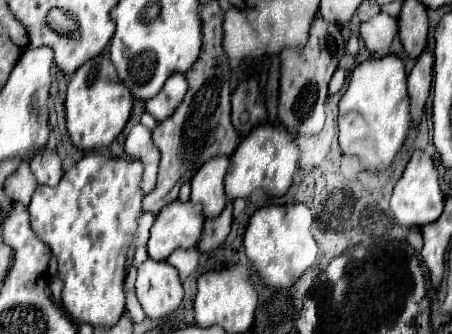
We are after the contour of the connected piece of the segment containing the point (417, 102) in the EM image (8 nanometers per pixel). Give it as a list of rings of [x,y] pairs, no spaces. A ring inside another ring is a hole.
[[[426,49],[418,57],[412,73],[408,75],[408,95],[410,95],[410,113],[412,113],[410,117],[412,117],[414,127],[420,125],[422,111],[424,111],[426,99],[430,95],[430,87],[432,87],[432,65],[434,65],[434,57]]]

